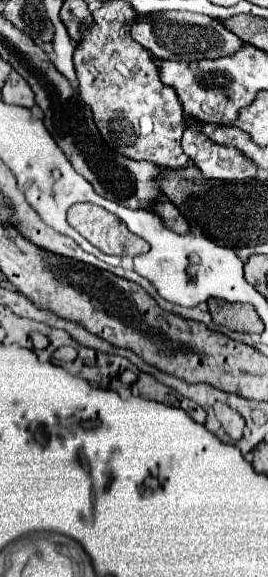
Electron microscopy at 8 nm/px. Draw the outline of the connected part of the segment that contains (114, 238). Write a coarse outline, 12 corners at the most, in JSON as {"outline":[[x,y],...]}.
{"outline":[[76,203],[68,223],[108,255],[144,255],[150,245],[104,207]]}

